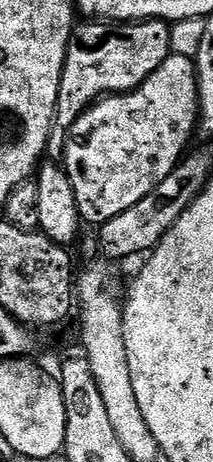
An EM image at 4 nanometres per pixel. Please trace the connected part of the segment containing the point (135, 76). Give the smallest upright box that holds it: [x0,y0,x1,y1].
[47,22,171,158]

